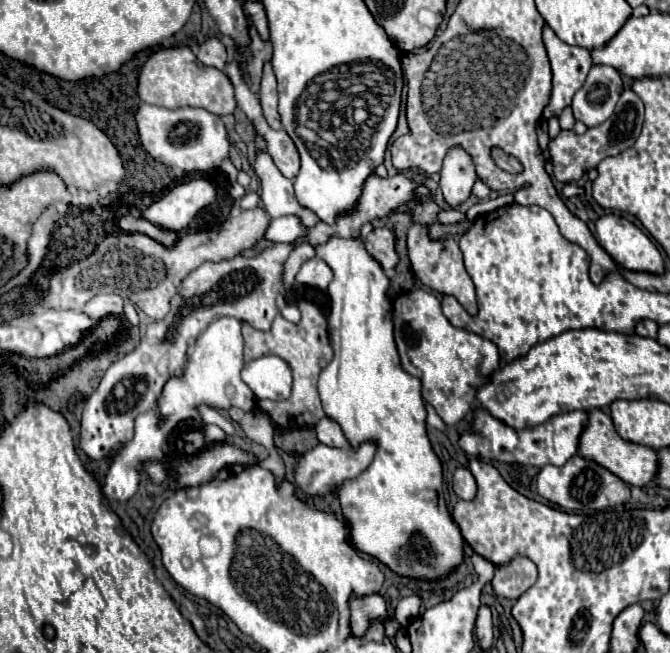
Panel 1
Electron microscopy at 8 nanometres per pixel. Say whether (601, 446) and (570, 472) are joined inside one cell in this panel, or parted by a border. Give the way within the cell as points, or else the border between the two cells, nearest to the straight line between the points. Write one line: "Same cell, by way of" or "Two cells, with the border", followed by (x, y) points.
Two cells, with the border (578, 453), (583, 455), (584, 458), (592, 459), (596, 464), (600, 464), (600, 466), (603, 466), (629, 485)

